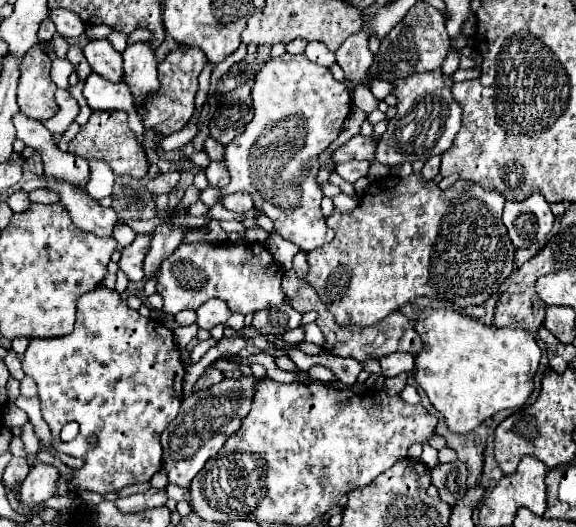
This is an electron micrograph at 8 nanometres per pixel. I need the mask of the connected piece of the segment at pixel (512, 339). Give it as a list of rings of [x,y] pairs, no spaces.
[[[445,309],[423,311],[415,329],[423,339],[423,351],[415,359],[415,381],[445,417],[449,431],[465,435],[501,409],[523,407],[531,397],[533,375],[541,357],[531,333],[487,327],[473,317]]]

